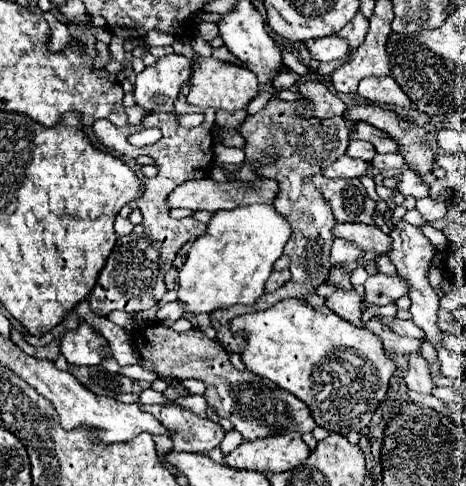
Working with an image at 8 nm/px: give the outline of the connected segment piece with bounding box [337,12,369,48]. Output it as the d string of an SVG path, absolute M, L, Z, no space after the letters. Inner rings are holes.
M357 12L353 16L353 20L343 30L339 30L337 34L349 40L349 48L355 48L355 46L359 46L363 42L363 38L367 34L367 24L369 24L369 20L361 12Z

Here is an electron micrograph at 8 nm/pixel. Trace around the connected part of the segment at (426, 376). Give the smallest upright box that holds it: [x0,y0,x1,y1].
[403,352,433,394]

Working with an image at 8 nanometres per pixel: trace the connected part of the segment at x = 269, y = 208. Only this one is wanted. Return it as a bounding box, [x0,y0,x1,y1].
[179,204,291,312]

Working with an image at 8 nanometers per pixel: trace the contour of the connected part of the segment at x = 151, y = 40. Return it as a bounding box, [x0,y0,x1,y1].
[144,30,175,46]

